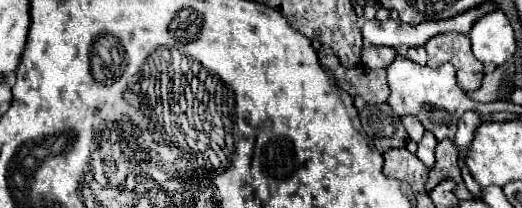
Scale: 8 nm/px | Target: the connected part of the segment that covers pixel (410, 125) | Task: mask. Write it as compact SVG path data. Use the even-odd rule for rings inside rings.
M403 116L401 120L403 120L403 126L405 126L405 130L407 130L409 138L411 138L413 142L421 142L423 132L425 132L423 124L421 124L421 122L417 122L417 118L413 118L413 116Z

